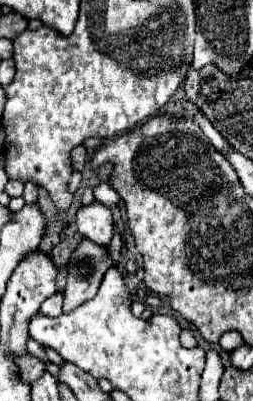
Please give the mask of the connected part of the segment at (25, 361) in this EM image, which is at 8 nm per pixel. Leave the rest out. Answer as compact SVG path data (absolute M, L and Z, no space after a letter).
M24 355L22 359L18 359L18 367L20 367L20 377L26 383L32 383L44 371L44 363L34 355Z

